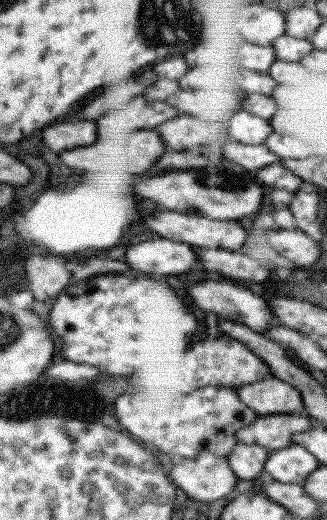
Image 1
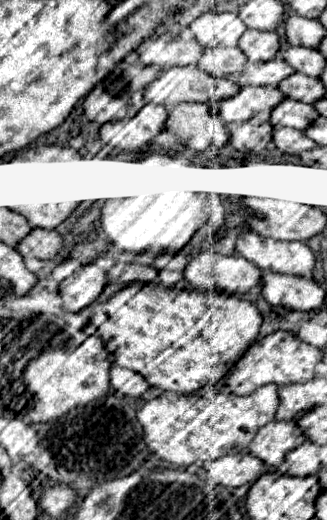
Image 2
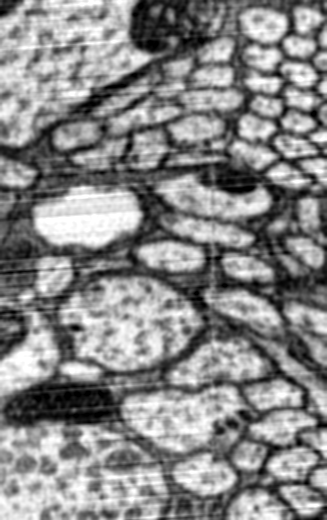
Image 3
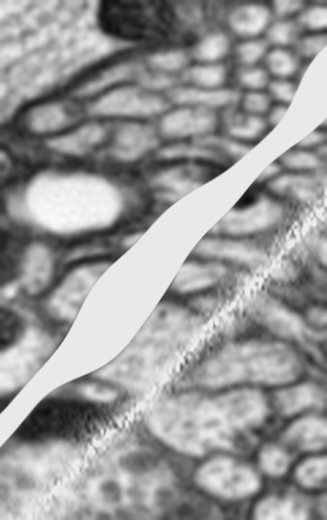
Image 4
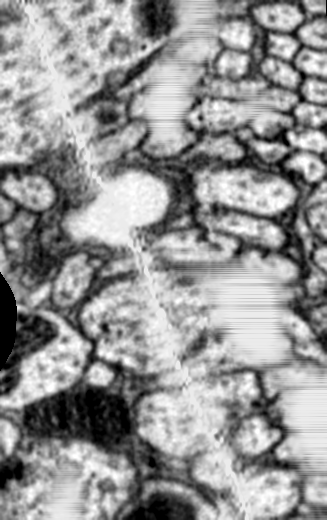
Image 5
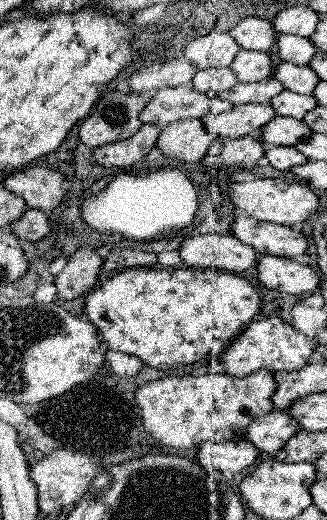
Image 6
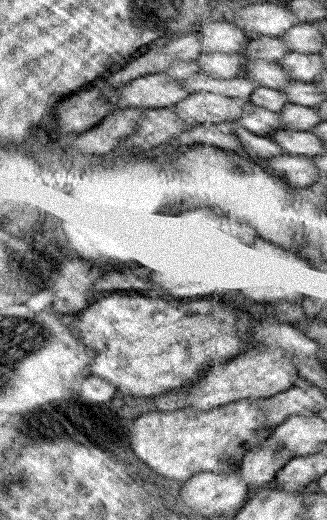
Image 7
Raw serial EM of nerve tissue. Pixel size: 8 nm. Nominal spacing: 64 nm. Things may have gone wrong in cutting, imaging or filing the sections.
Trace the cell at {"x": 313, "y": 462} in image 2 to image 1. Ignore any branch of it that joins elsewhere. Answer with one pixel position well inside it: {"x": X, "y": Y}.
{"x": 287, "y": 466}

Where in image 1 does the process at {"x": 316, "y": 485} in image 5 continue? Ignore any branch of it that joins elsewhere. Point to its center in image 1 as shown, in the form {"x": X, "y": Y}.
{"x": 294, "y": 498}

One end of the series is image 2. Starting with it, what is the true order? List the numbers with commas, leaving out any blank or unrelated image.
2, 6, 5, 7, 4, 3, 1

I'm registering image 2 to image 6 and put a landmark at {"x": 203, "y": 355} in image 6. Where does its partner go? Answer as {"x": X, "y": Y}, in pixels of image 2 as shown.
{"x": 201, "y": 382}

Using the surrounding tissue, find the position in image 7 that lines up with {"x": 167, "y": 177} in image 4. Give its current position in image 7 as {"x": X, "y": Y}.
{"x": 185, "y": 160}

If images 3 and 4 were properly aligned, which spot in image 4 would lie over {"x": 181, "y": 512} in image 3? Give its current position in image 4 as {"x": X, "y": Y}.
{"x": 200, "y": 516}

